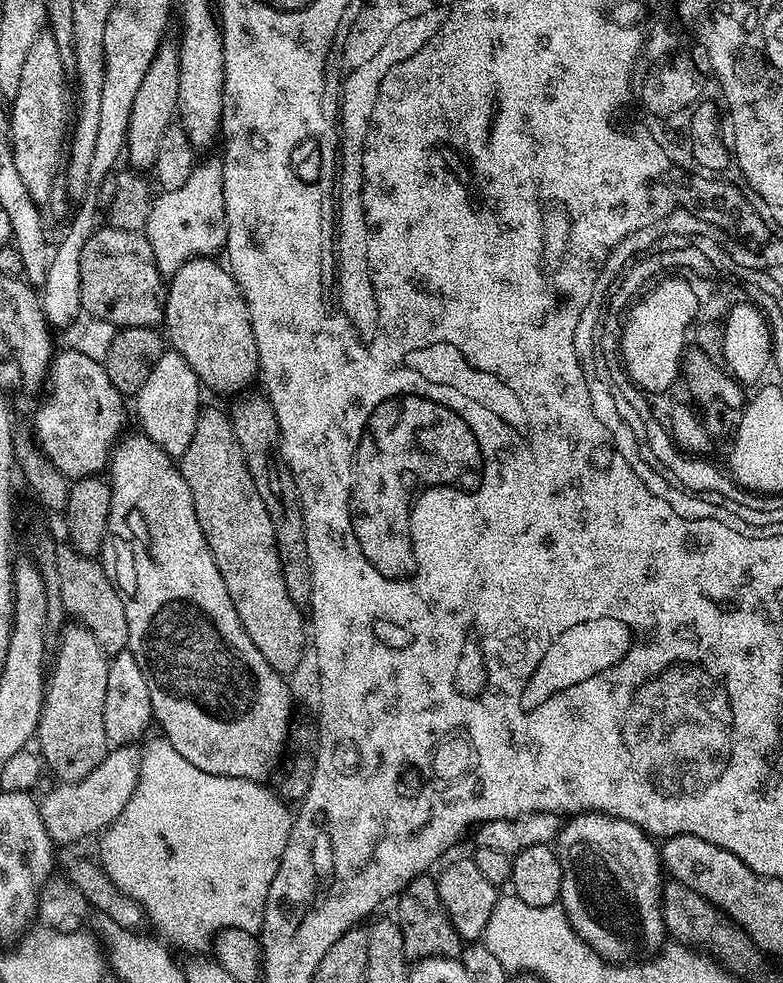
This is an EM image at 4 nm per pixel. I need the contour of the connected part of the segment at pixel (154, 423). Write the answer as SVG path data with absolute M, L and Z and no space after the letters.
M166 350L150 370L150 378L134 394L136 416L140 419L143 435L150 437L163 452L173 458L186 454L186 448L194 435L198 423L202 402L200 402L202 385L190 370L190 362L182 354Z

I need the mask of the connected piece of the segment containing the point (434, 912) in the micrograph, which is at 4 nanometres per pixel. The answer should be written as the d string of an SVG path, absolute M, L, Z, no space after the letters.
M431 875L415 876L399 896L395 897L396 925L402 930L402 946L404 955L409 961L425 960L426 958L446 958L459 960L464 951L465 941L460 939L458 930L450 922L446 910L442 906L442 898L438 898L438 886Z

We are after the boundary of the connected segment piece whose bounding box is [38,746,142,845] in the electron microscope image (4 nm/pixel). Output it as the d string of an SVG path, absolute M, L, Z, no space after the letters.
M116 746L109 751L107 758L86 778L78 782L57 783L38 803L42 822L57 845L76 844L87 836L95 837L103 833L122 814L126 802L130 802L130 794L134 794L138 774L140 773L141 749L136 746Z

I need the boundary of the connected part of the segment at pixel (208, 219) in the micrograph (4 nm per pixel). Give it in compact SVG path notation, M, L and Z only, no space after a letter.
M219 155L208 156L197 163L196 169L186 178L186 186L170 193L172 212L160 216L160 240L152 240L157 268L168 268L171 278L187 260L212 258L228 242L226 202L224 201L224 162Z

